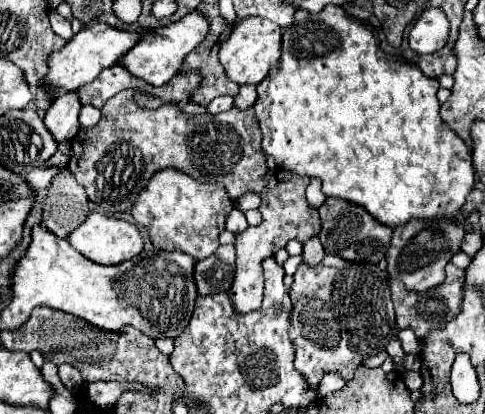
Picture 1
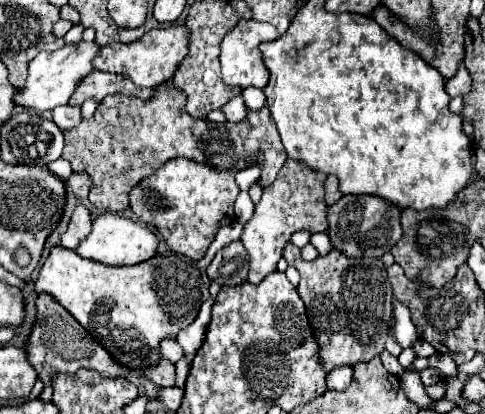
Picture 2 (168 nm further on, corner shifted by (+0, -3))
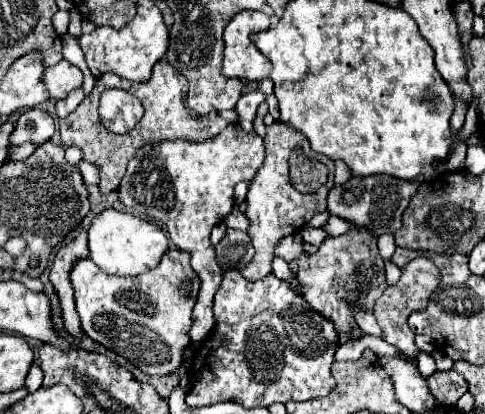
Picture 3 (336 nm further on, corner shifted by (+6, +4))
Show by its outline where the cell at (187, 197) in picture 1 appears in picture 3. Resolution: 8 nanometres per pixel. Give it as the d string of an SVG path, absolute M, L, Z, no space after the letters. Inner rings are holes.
M231 123L227 129L223 129L217 137L211 137L209 141L161 141L157 145L145 145L141 147L135 157L129 161L127 165L127 173L119 185L119 201L129 207L135 215L143 217L143 219L155 219L159 223L163 223L169 231L169 239L175 243L175 247L179 247L181 251L189 251L191 259L193 259L193 271L199 275L201 279L201 289L197 295L197 303L193 309L193 327L191 327L191 337L195 343L203 341L209 331L215 325L215 317L213 317L213 297L221 285L221 277L223 277L223 269L215 259L215 247L211 243L211 229L215 225L219 225L225 215L231 213L233 209L233 189L239 181L251 181L253 175L257 173L257 169L261 167L265 157L265 147L263 147L263 139L253 131L253 133L245 133L241 129L241 125Z

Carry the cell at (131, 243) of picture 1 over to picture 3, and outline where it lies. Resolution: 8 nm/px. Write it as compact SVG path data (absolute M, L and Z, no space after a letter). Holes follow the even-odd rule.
M105 209L93 219L89 229L89 257L93 259L93 263L97 263L103 271L111 275L135 277L149 269L155 269L157 261L161 261L167 249L169 249L167 233L159 225L139 219L131 213Z

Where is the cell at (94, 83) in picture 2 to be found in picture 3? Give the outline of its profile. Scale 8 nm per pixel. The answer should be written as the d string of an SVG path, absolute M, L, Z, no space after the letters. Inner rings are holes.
M63 59L57 65L45 69L45 77L41 77L41 79L45 81L45 87L49 89L49 99L59 101L71 89L75 89L83 83L83 73L79 67L75 67Z

